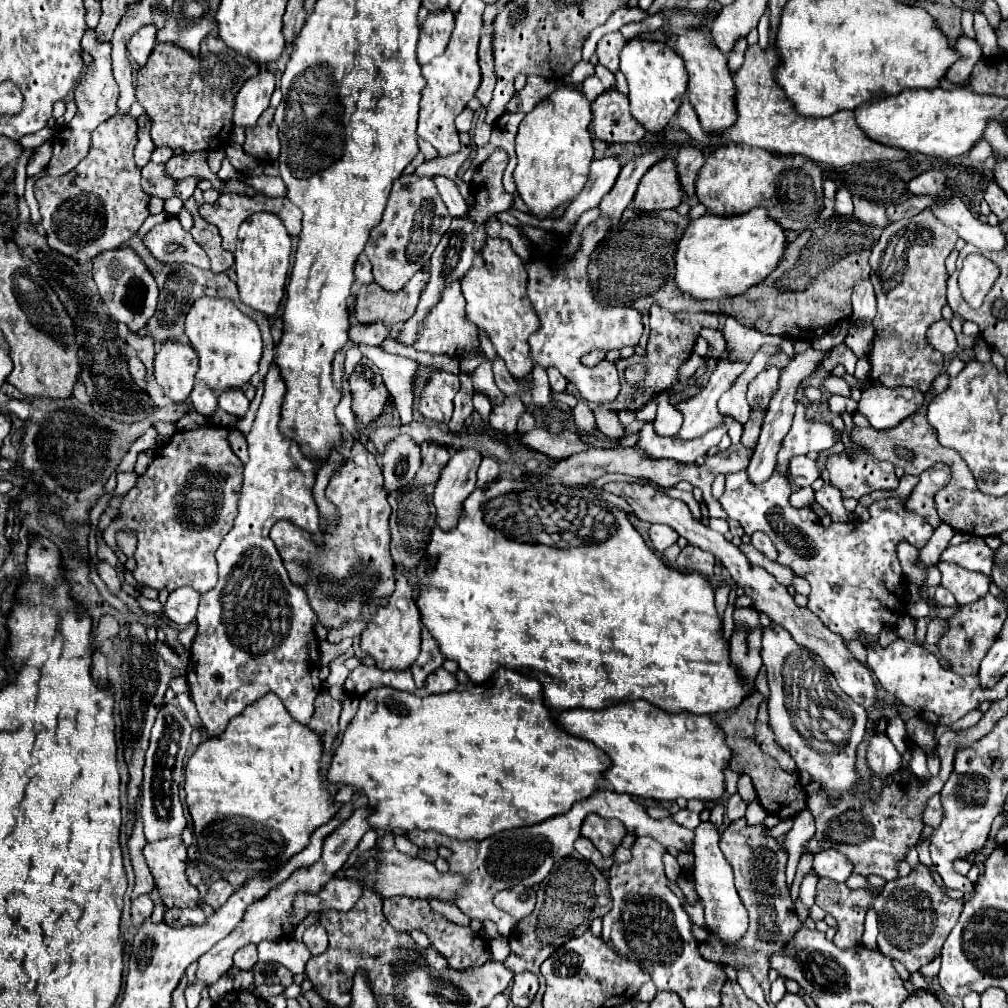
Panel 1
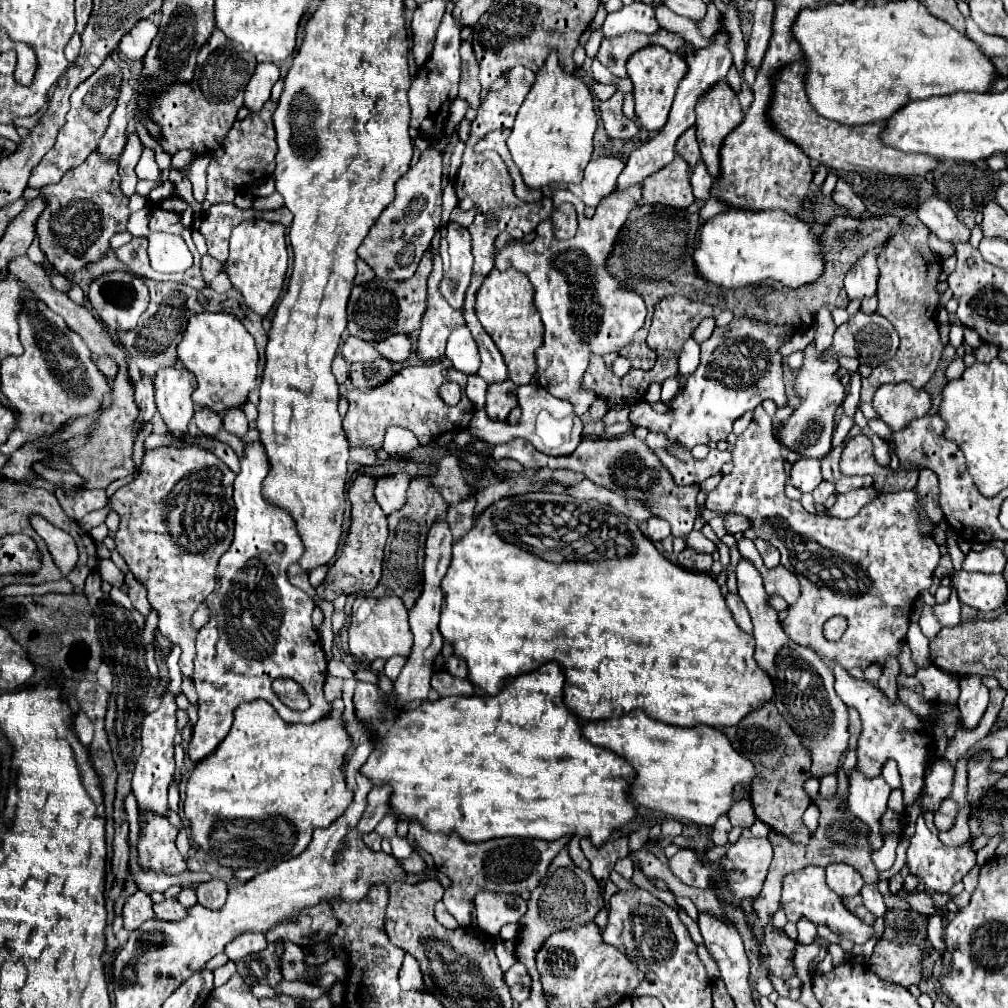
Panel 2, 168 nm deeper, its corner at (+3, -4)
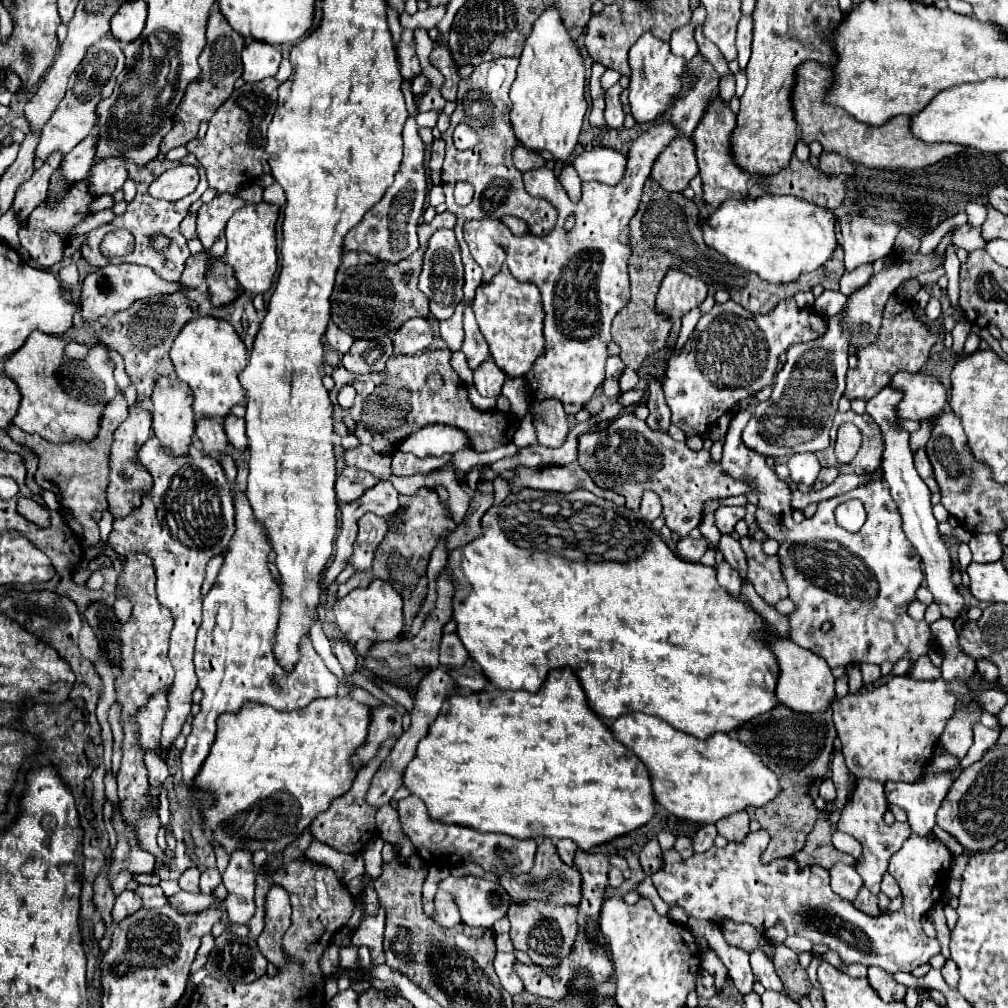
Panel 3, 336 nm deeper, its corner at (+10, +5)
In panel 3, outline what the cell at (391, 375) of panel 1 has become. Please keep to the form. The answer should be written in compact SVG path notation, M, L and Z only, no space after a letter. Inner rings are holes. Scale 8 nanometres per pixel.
M330 323L330 325L326 327L324 339L326 339L326 343L328 343L332 349L336 349L338 353L346 353L346 351L352 347L352 343L354 343L354 339L352 339L348 333L340 331L334 323Z

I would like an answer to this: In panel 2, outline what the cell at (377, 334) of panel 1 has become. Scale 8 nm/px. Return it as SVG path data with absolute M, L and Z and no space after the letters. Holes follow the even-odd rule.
M405 334L389 336L387 340L381 340L379 344L373 344L373 346L383 358L391 362L403 362L411 352L411 340Z

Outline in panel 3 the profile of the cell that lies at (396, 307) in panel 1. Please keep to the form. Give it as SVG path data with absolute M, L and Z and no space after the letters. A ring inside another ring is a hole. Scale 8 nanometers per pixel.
M442 213L432 219L432 223L424 223L418 227L420 247L414 251L408 259L402 259L400 263L388 263L378 261L374 265L356 265L356 267L344 267L340 265L336 273L336 285L330 299L330 315L332 321L352 335L354 339L378 339L380 335L390 335L396 331L396 327L404 325L408 319L414 317L428 317L428 299L422 291L418 291L418 275L422 269L422 257L424 249L428 245L430 235L440 227L454 227L456 215Z

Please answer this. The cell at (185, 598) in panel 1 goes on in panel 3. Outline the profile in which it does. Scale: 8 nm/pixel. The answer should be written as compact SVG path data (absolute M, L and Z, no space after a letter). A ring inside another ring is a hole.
M168 689L166 691L158 691L156 695L152 695L152 699L148 701L148 705L144 709L140 709L140 713L136 715L136 723L140 729L140 737L138 743L140 747L158 751L158 739L160 739L160 729L162 729L162 721L168 709Z

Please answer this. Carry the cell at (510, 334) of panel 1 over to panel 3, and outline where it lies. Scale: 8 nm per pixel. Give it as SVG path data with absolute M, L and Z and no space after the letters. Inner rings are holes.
M506 267L494 277L492 283L476 289L474 297L474 315L480 325L480 331L490 347L490 355L494 363L508 377L524 377L534 361L544 355L544 309L542 297L536 285L516 281Z

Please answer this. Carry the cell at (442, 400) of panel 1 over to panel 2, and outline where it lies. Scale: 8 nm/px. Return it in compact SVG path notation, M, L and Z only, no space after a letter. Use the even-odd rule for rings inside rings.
M441 360L441 362L427 362L427 364L405 368L405 370L397 372L385 384L381 384L373 390L367 390L367 392L349 390L349 394L347 394L349 412L343 420L343 426L345 426L351 446L371 446L371 448L379 450L383 444L385 430L391 424L397 424L397 426L403 426L403 428L415 432L415 436L421 444L429 444L445 432L465 430L469 424L469 416L473 412L473 406L469 404L467 396L463 394L461 402L457 406L445 404L443 398L439 396L439 388L449 380L457 382L457 378L467 379L467 376L453 370L447 360ZM445 368L449 368L447 376L443 374Z

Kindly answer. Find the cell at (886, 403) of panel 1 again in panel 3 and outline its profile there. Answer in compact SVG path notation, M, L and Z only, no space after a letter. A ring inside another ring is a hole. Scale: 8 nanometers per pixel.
M898 371L892 377L892 385L904 389L904 399L898 405L898 415L902 419L924 421L940 415L946 405L946 387L926 371Z

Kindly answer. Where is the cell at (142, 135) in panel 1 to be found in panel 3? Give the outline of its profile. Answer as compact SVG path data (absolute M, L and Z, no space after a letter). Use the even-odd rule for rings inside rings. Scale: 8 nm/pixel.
M112 157L112 159L102 159L92 167L86 183L88 183L88 191L92 191L94 197L100 197L120 191L126 179L128 173L124 169L124 161Z

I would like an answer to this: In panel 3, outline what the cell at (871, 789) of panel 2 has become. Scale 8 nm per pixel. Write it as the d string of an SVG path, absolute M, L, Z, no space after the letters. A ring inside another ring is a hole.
M858 779L856 787L842 809L838 829L852 835L856 841L862 843L862 855L856 859L854 869L864 879L864 887L868 887L874 895L880 893L880 881L888 869L890 857L902 847L902 843L912 835L908 822L895 821L894 825L884 823L884 813L888 811L888 799L884 795L884 785L876 783L874 779Z

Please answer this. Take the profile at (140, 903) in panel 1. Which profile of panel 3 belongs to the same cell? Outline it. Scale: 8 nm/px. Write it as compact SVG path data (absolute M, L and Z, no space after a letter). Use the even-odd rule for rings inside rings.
M124 891L122 895L116 897L116 903L114 903L114 909L112 909L112 917L116 923L120 923L122 919L126 919L128 915L136 913L138 909L142 907L140 903L140 897L134 893L134 891Z

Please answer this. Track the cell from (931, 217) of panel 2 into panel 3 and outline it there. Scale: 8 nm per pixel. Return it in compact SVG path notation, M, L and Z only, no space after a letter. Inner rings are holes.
M962 225L962 227L958 227L958 229L954 231L954 243L956 243L956 247L966 249L968 253L986 247L984 237L980 235L980 229L974 229L974 227L970 227L970 225Z

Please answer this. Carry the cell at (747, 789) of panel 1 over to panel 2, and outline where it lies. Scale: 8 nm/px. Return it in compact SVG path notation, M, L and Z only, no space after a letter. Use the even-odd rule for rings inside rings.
M741 800L739 804L735 804L735 808L731 808L729 812L731 824L733 826L743 826L743 828L751 828L755 822L755 812L749 800Z

